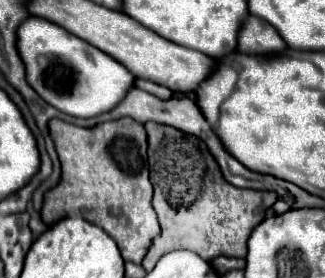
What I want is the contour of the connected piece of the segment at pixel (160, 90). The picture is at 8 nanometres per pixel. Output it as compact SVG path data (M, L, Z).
M136 79L134 85L136 85L138 89L143 89L152 95L160 97L160 99L170 99L170 97L172 97L172 91L170 91L168 87L164 87L164 85L159 85L144 79Z

